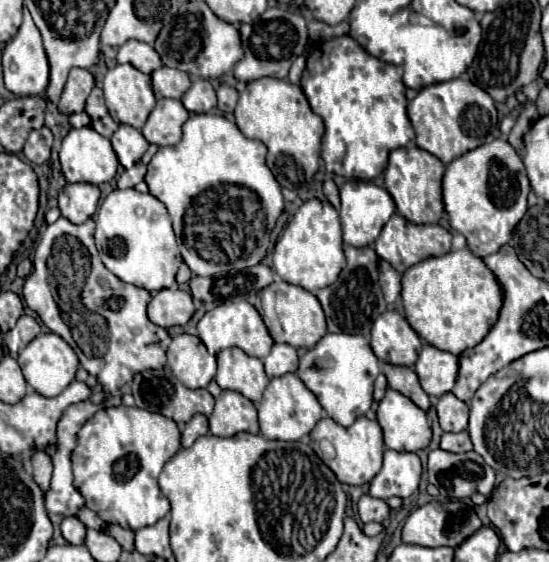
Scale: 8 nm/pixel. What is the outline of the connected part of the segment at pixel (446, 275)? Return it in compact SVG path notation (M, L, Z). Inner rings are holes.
M460 249L460 251L450 251L442 257L430 257L410 267L402 275L402 305L410 327L414 327L414 331L426 343L442 351L448 351L452 355L460 355L464 349L478 345L496 323L498 311L502 307L502 289L494 273L484 265L482 259L474 257L468 249Z

